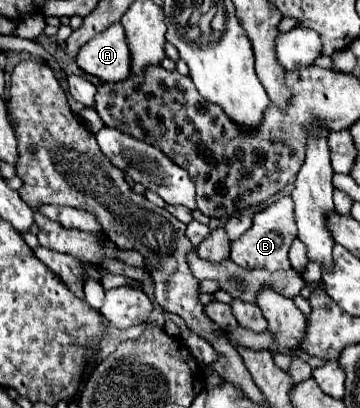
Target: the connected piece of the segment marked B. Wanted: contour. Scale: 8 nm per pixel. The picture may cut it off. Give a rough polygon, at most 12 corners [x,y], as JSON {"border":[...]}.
{"border":[[278,198],[232,242],[244,268],[288,270],[294,202]]}

